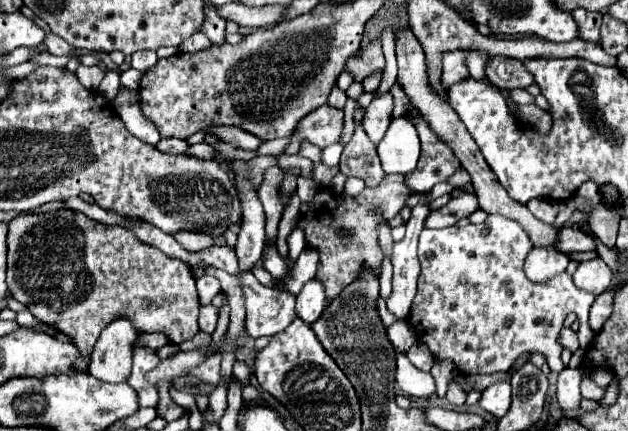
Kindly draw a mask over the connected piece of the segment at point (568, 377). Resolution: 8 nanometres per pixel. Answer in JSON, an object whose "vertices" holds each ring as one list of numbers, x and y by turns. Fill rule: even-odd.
{"vertices":[[565,368,557,380,557,402,563,410,579,410,581,374,577,368]]}

